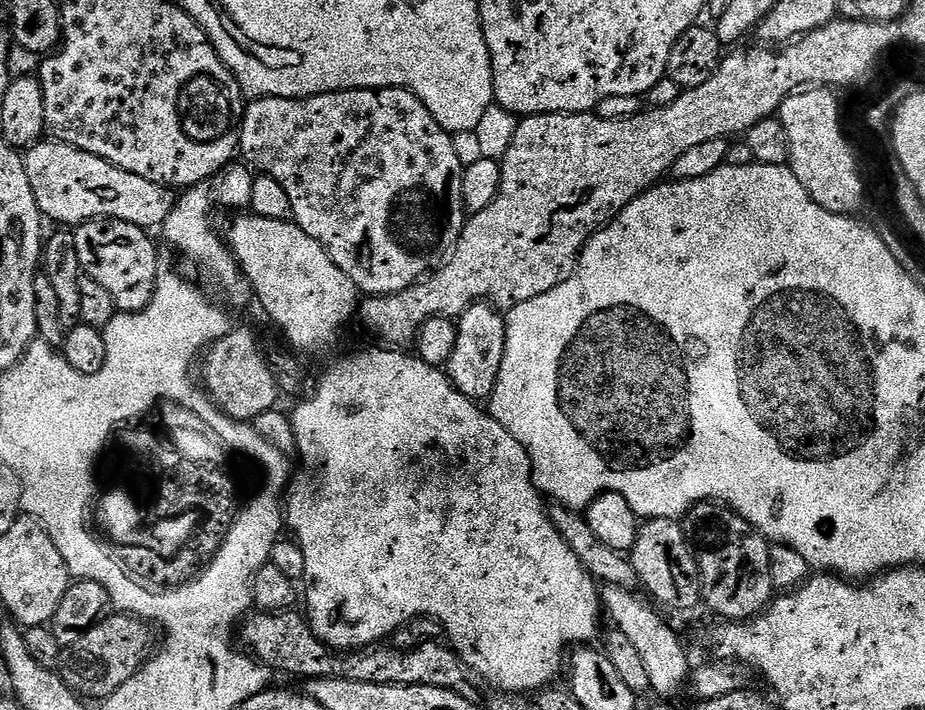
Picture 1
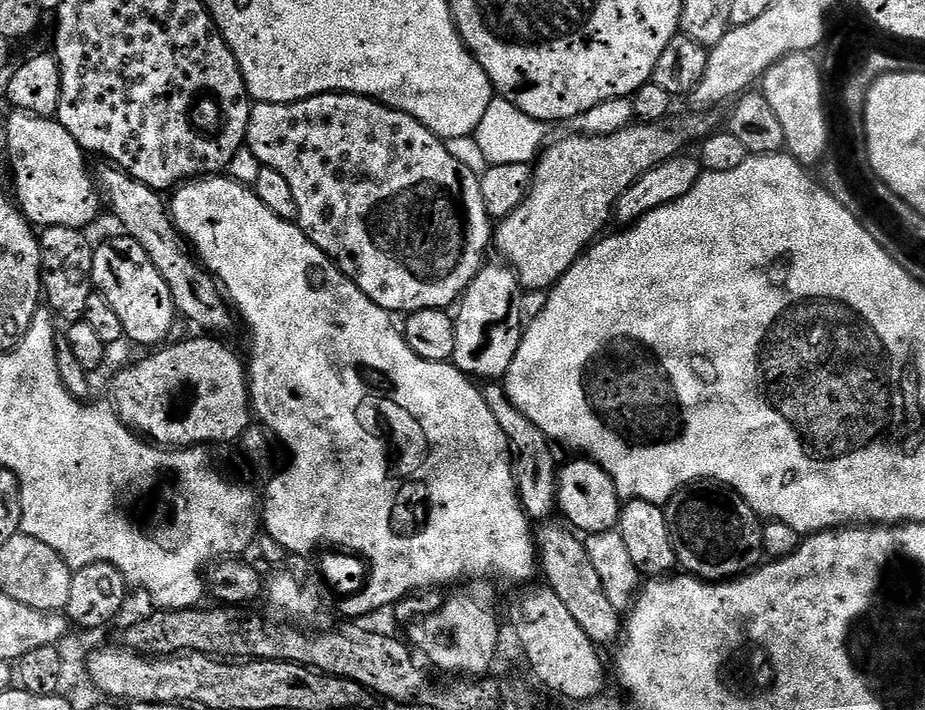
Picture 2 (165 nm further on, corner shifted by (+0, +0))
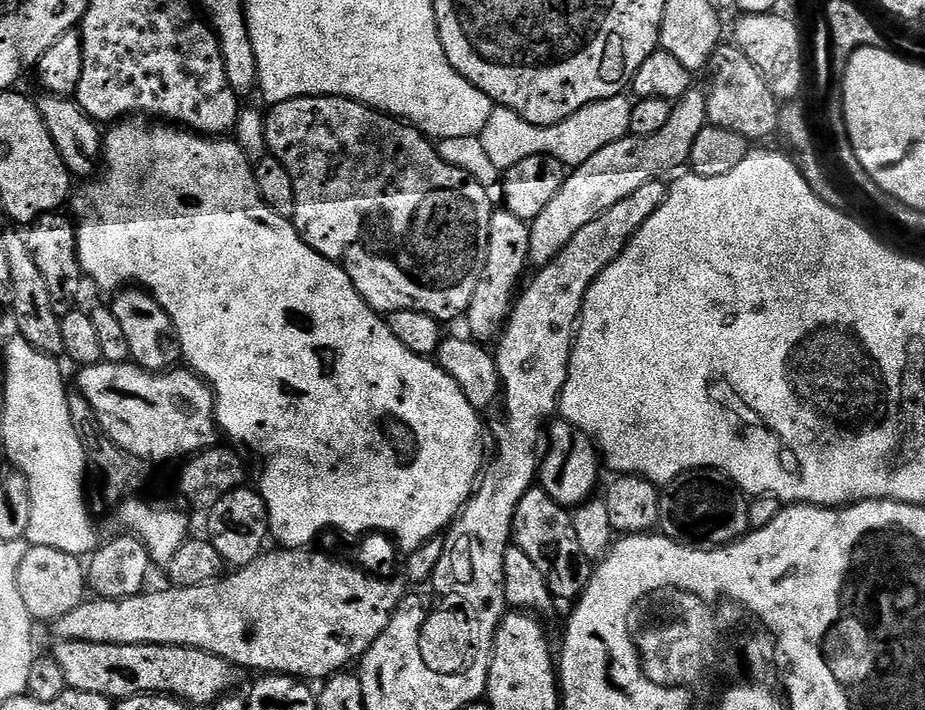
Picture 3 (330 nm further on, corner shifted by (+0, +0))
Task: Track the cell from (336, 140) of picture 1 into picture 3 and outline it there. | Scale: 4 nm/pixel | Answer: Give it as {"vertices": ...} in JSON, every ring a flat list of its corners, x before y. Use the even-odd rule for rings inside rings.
{"vertices":[[299,96,293,100,287,100,286,102,278,102,267,109,264,124,265,142,271,159,282,162,282,166,286,166,286,171,290,173,290,179,294,182,294,214,292,215,291,221,295,224,298,234,312,249,318,254,322,254,322,258,326,258,330,262,334,262,342,270,346,270,350,282,354,282,358,294,367,304,381,314,397,312,398,310,418,310,422,314,430,314,433,318,441,322,456,320,459,316,461,319,461,317,467,313,470,302,474,298,474,286,478,286,478,278,482,274,482,266,486,258,486,246,490,238,490,218,494,211,494,203,492,204,491,198,488,197,491,196,489,189,482,187,474,178,470,178,470,174,466,174,466,170,458,170,458,166,450,166,450,162,442,162,442,158,436,152,436,144,433,143,429,137,425,136,419,128,414,128,411,124,397,117,390,116,386,112,379,112,377,108,371,108,362,102,351,100,345,96]]}

